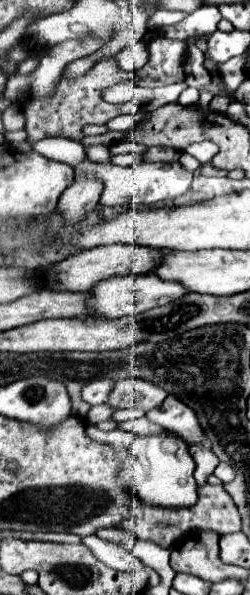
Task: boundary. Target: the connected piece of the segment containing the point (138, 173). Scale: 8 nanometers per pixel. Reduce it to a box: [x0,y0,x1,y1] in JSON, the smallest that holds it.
[73,160,193,206]

